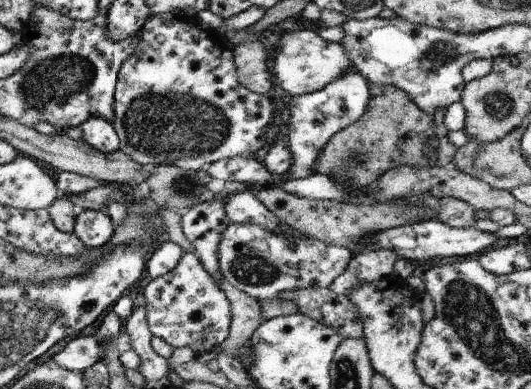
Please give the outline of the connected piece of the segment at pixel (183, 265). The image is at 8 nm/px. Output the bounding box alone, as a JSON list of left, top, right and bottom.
[143,253,232,357]

